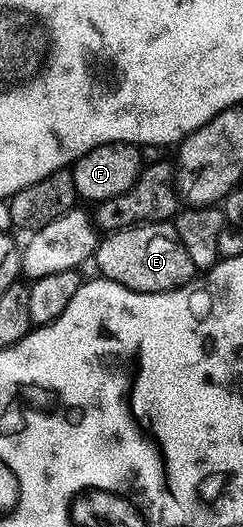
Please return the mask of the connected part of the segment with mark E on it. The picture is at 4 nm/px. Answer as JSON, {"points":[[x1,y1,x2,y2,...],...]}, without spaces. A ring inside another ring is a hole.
{"points":[[145,221,131,225,99,238,94,262,100,268,99,276,139,293,165,293,187,285,197,276,198,270,190,263,182,239,178,239,175,224,167,221]]}

